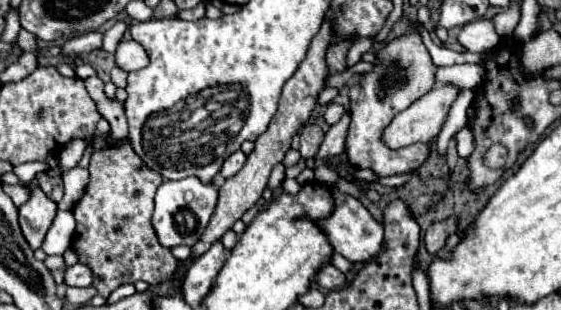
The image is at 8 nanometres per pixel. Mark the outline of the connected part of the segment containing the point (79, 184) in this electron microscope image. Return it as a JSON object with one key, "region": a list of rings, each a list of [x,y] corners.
{"region":[[[89,153],[83,155],[83,159],[79,161],[77,167],[73,167],[71,171],[67,171],[62,175],[64,196],[63,201],[59,203],[59,209],[71,209],[77,203],[77,199],[83,195],[87,179],[89,179],[87,159],[89,159]]]}

